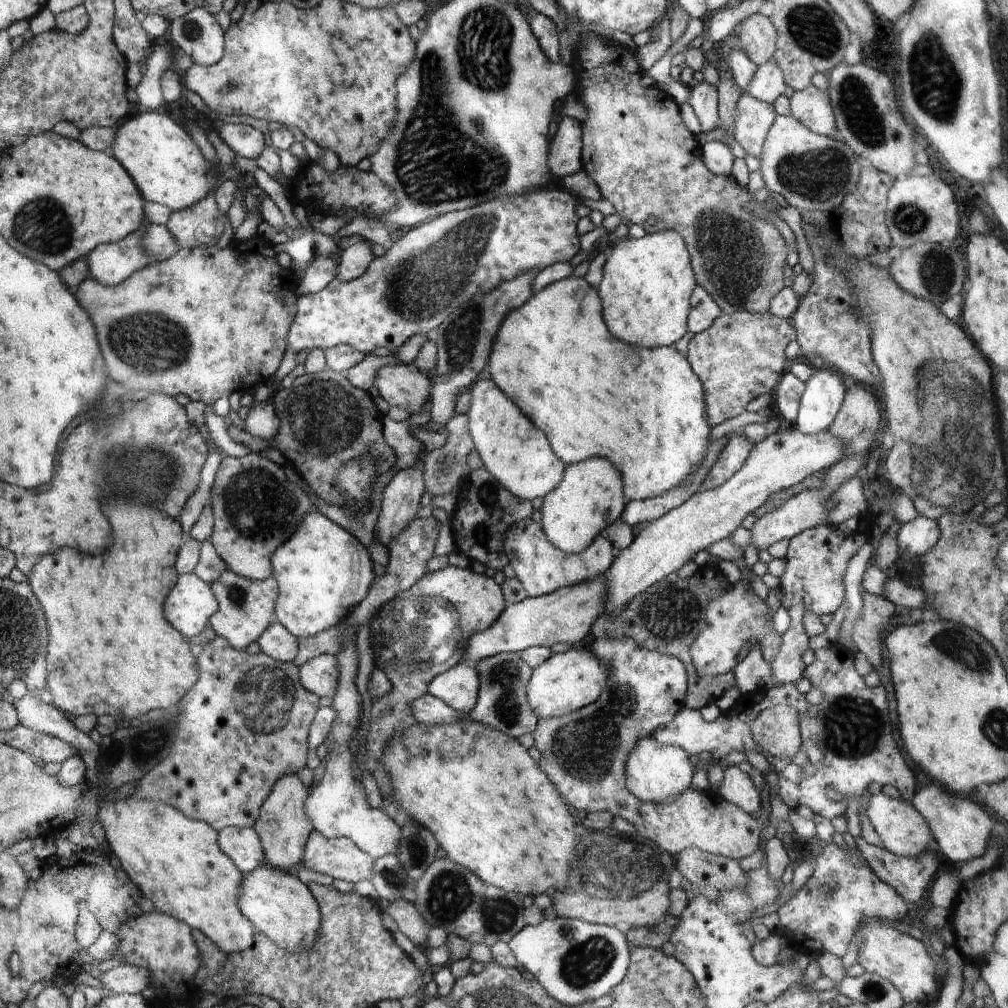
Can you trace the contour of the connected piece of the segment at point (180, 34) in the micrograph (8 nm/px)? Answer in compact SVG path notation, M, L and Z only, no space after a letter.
M193 8L170 23L167 38L194 65L216 64L225 53L225 36L215 15L205 8Z

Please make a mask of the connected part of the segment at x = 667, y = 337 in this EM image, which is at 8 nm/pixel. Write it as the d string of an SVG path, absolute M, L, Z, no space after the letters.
M673 230L646 233L637 239L627 236L618 242L597 286L608 330L618 340L644 348L672 346L680 340L688 331L691 294L698 285L690 260L684 239Z

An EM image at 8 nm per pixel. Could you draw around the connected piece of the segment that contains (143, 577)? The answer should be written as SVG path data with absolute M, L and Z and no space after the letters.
M110 500L106 502L106 514L114 522L114 546L106 550L106 554L90 556L82 554L80 550L72 547L62 547L53 553L46 553L40 558L32 573L30 573L30 586L38 590L38 598L42 598L42 606L46 606L46 618L50 618L50 686L47 686L47 698L52 705L60 709L67 717L73 719L82 715L102 716L142 716L150 710L170 708L178 704L187 690L190 690L198 678L197 659L190 652L190 644L175 628L170 626L164 618L162 604L168 596L171 587L177 583L179 574L175 569L175 562L181 544L183 543L184 530L178 519L166 516L153 506L138 506L126 500Z

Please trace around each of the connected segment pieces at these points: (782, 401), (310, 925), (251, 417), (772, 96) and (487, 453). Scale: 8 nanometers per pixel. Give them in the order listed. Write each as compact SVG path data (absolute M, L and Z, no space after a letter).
M787 370L780 382L775 386L774 400L784 425L792 427L798 414L800 397L805 389L805 382L800 381L795 375Z
M266 861L260 863L256 869L245 877L243 876L239 894L239 909L253 924L256 931L266 934L270 940L283 949L298 952L302 949L309 949L317 941L321 921L318 901L314 898L307 885L298 879L298 876L277 869Z
M270 401L254 402L249 406L244 430L253 437L268 442L275 437L280 426L280 420Z
M770 61L757 67L752 82L744 92L772 105L776 98L784 93L786 86L782 69L778 64Z
M487 376L473 384L470 396L468 430L488 472L520 500L530 502L555 490L562 480L565 466L554 456L542 430L538 430Z

